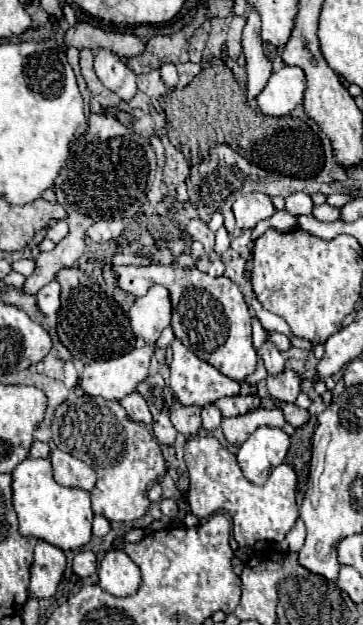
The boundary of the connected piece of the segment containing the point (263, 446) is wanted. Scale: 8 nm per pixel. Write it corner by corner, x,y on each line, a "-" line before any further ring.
260,427
238,449
236,461
250,483
262,485
268,481
272,469
284,461
288,447
290,437
282,429

